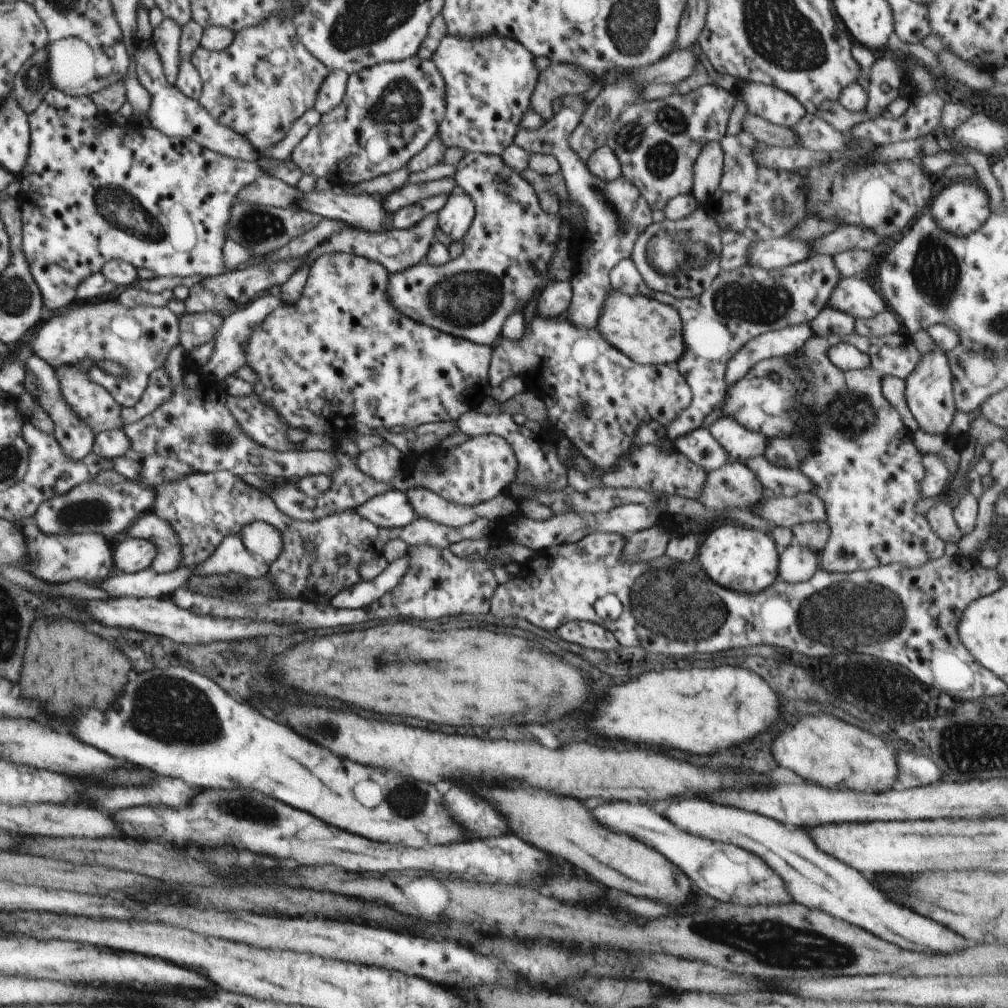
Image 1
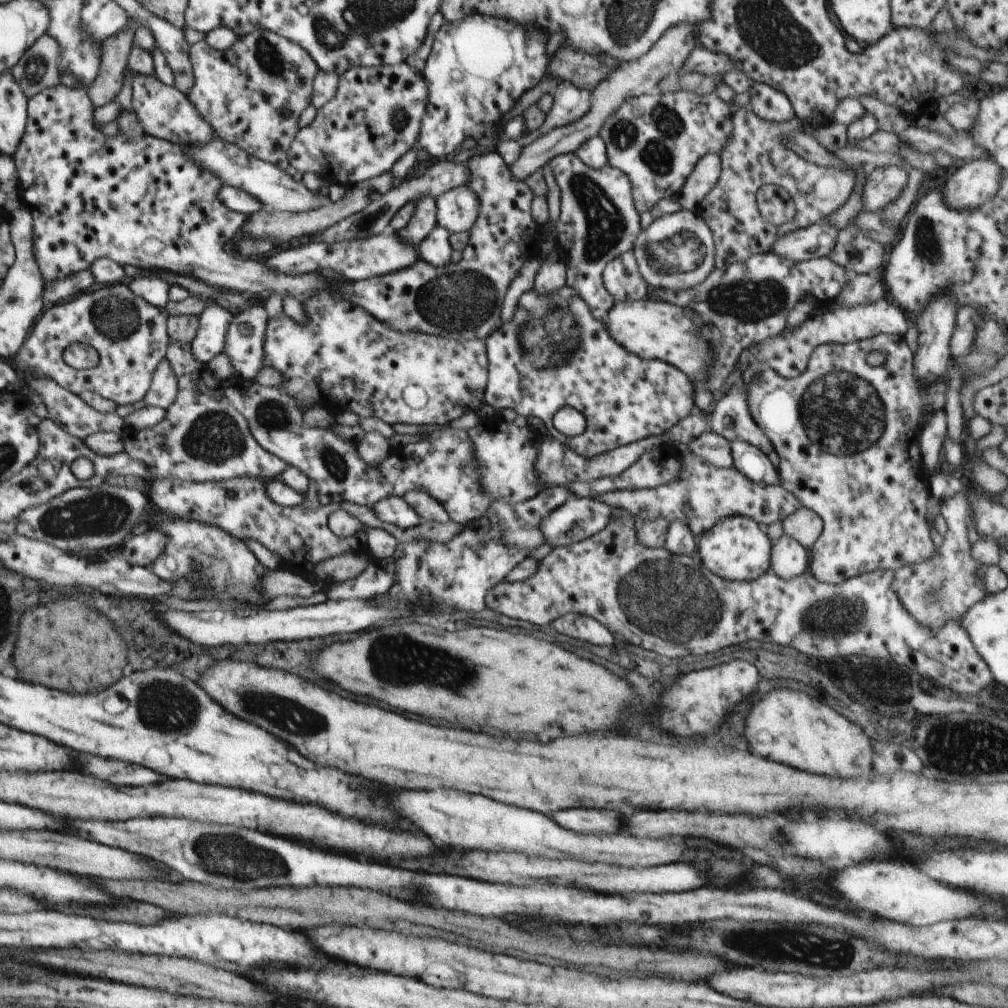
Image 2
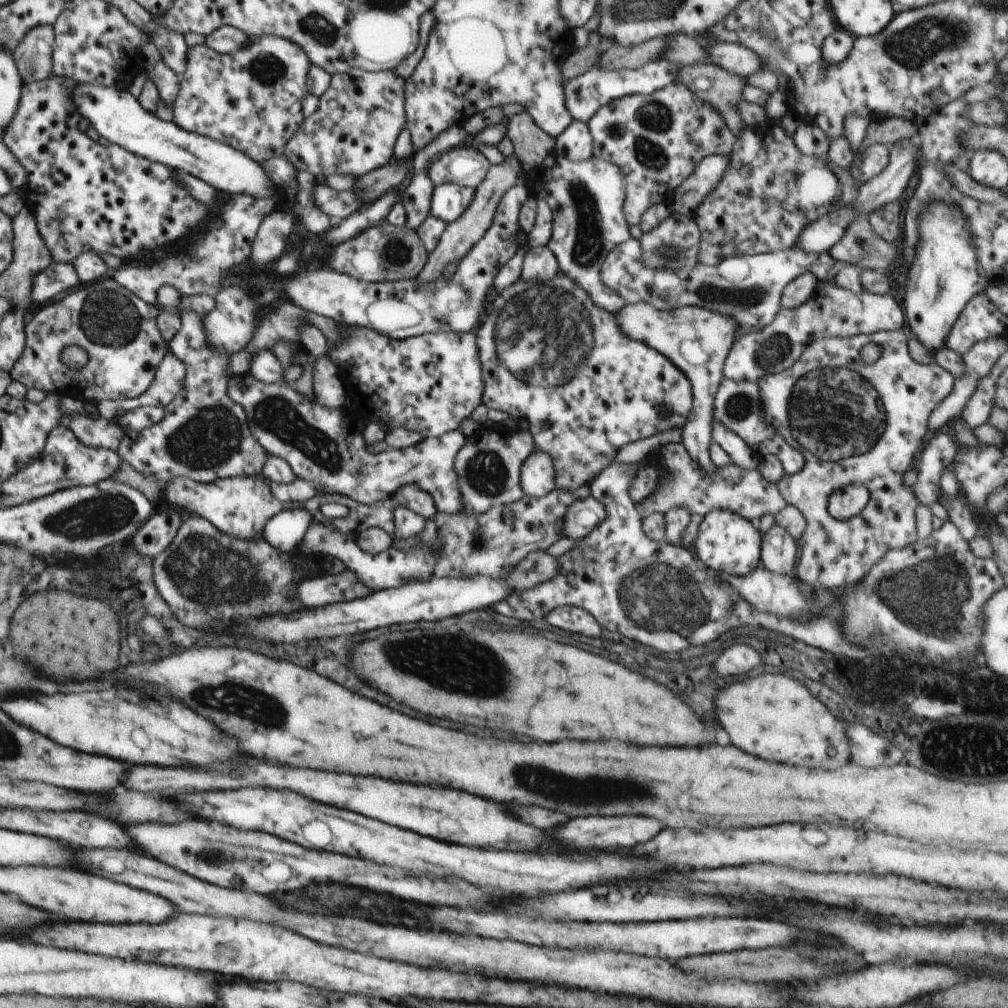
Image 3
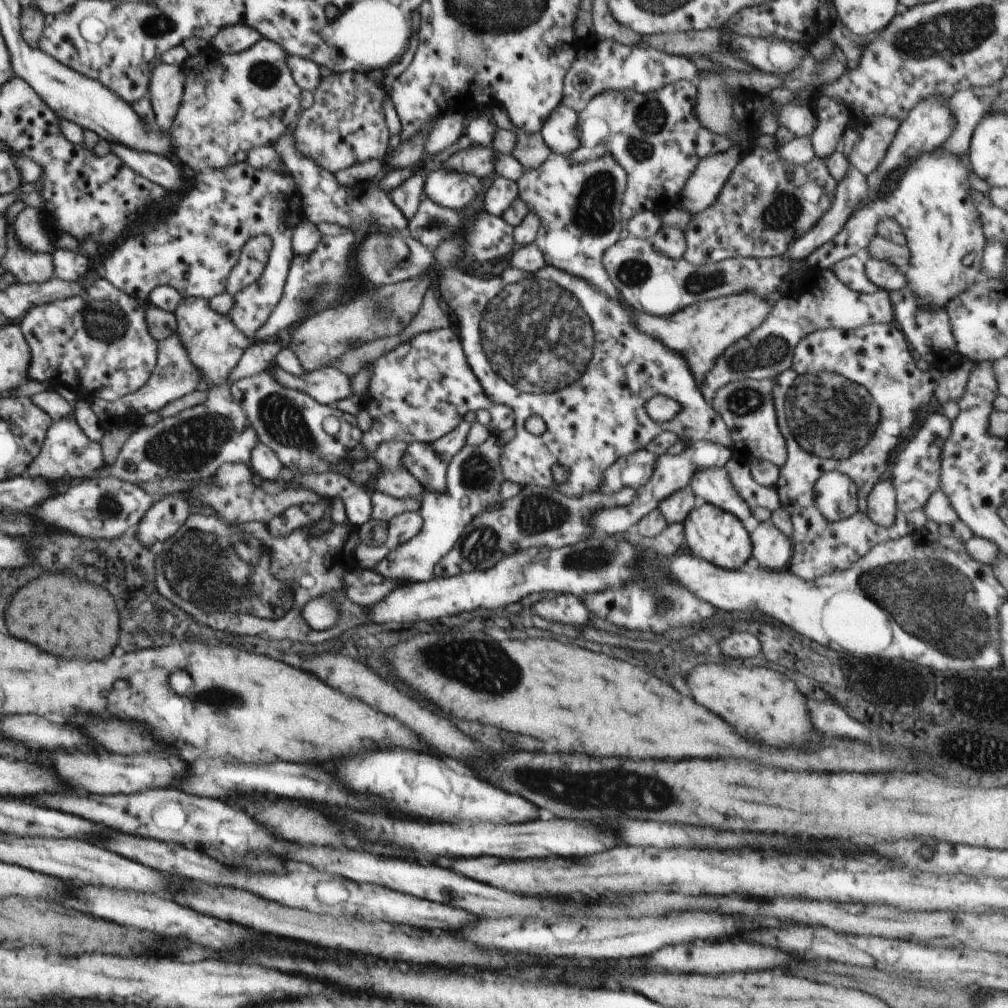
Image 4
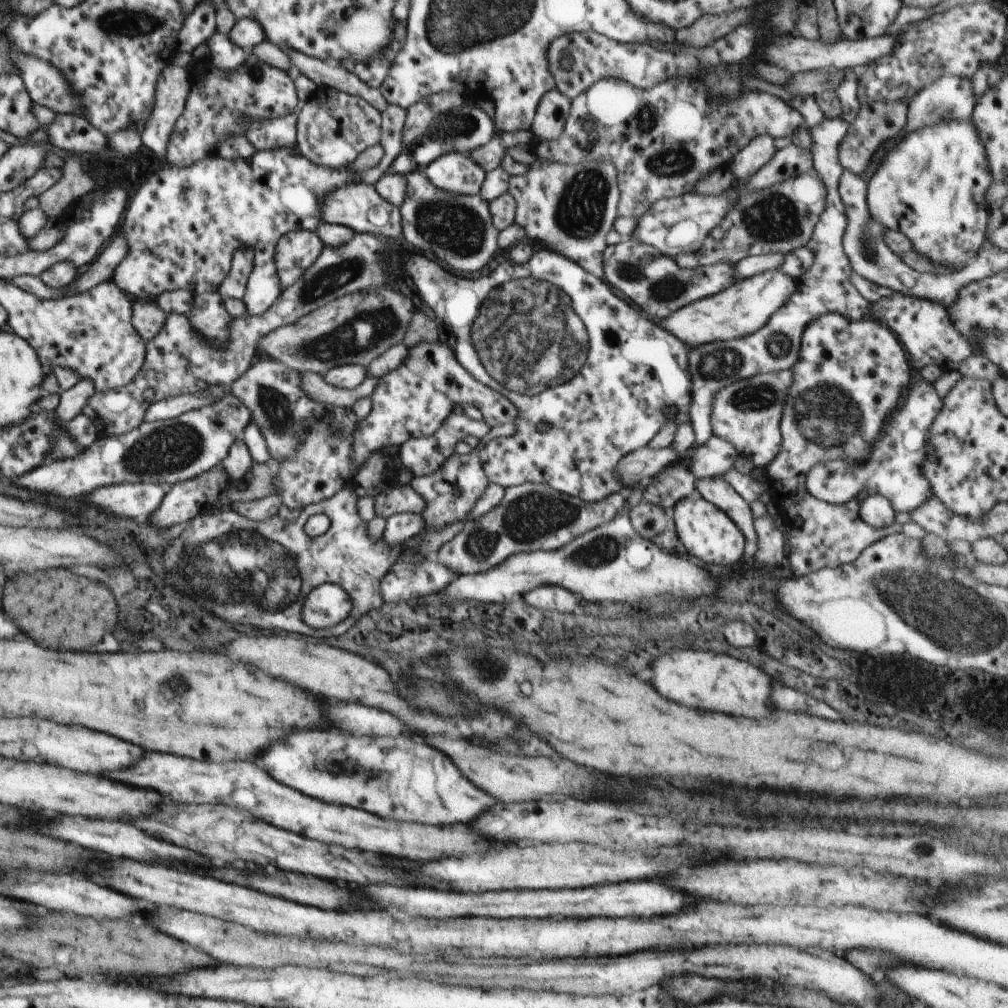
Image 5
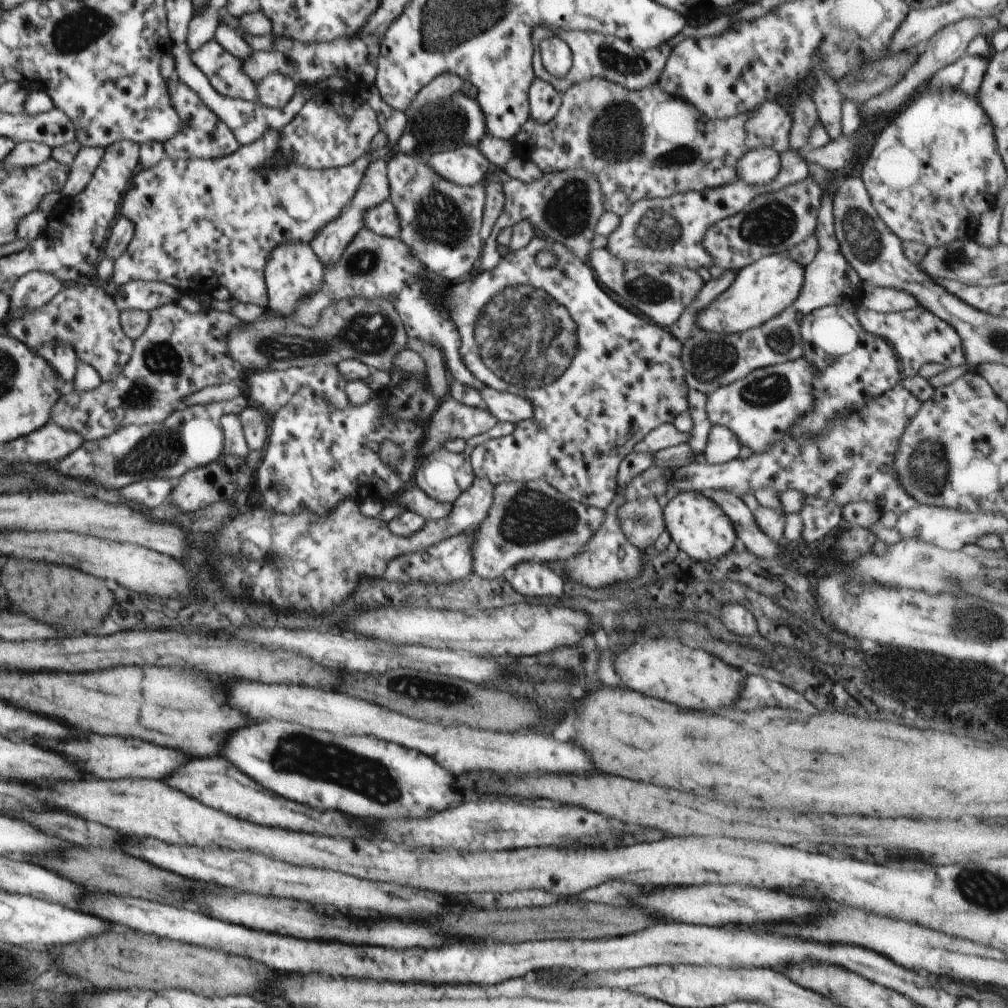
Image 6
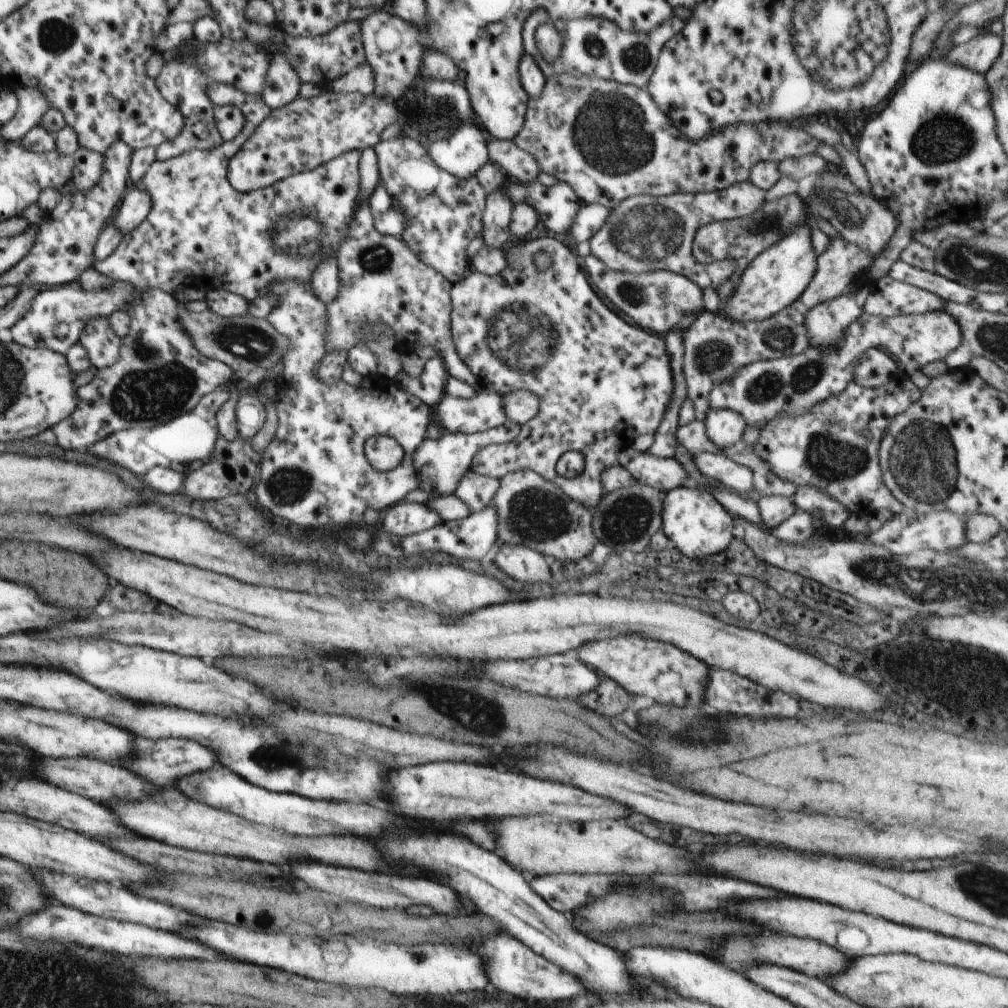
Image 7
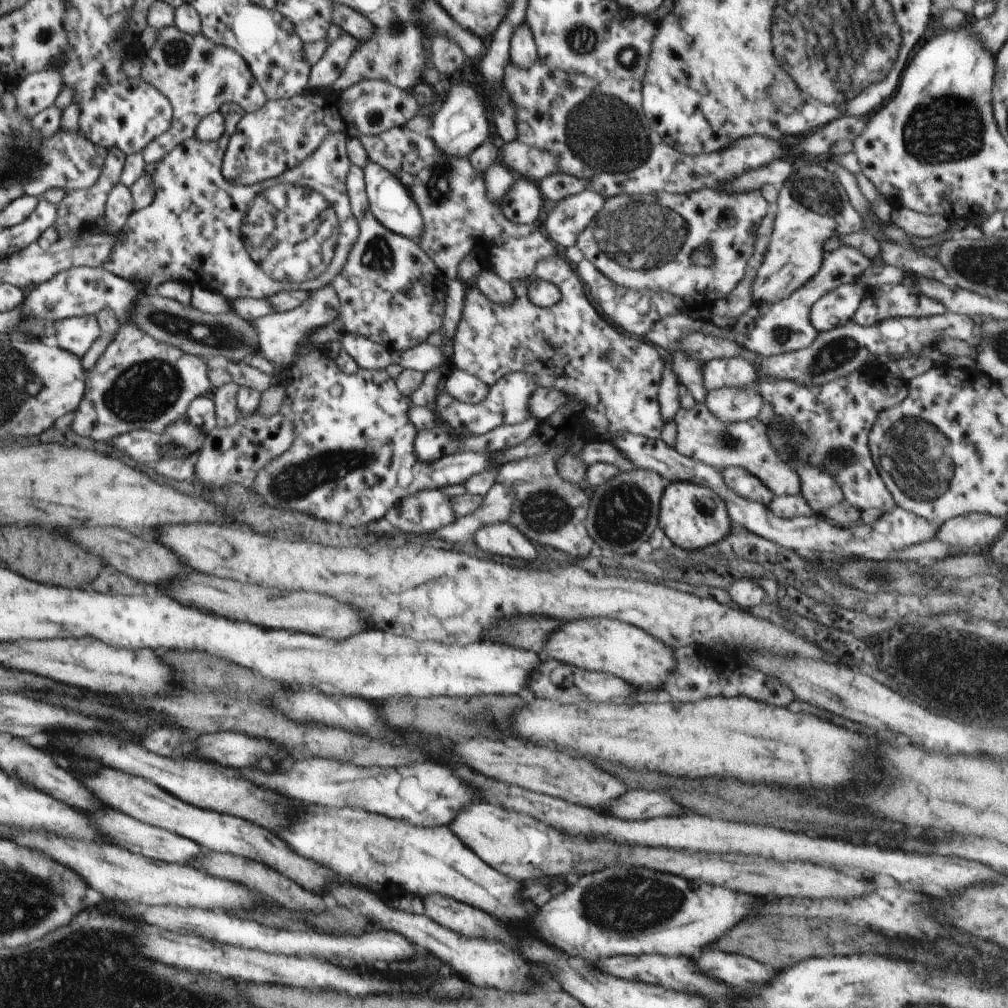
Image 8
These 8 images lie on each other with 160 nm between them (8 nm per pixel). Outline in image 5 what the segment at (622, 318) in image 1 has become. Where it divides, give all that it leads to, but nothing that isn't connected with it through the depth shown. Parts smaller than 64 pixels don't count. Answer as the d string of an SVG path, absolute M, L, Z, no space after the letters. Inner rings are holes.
M780 269L766 271L742 279L725 291L694 301L669 317L656 321L662 329L666 329L692 349L714 341L742 338L760 330L774 312L793 295L796 287L796 280ZM722 477L697 479L696 488L701 497L723 510L742 531L745 540L757 542L753 512L749 503Z

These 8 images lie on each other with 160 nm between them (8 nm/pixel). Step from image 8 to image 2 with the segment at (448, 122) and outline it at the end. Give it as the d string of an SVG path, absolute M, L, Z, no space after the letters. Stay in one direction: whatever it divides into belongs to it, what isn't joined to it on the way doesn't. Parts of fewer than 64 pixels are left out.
M468 186L454 188L435 199L437 224L450 234L468 233L479 215L479 200Z

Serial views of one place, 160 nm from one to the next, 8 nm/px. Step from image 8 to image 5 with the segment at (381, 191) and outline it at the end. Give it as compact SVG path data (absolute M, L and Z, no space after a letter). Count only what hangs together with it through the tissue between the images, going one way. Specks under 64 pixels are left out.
M360 181L332 189L321 204L321 220L328 224L350 227L355 233L370 233L388 238L396 238L403 233L400 209L384 200L373 184Z

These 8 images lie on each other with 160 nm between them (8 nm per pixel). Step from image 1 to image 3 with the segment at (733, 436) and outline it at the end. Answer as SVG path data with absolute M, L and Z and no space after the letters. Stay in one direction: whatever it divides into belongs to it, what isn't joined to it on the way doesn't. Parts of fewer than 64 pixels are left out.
M723 377L715 392L713 417L728 430L738 434L743 441L746 441L746 444L756 455L761 458L767 454L777 456L784 467L785 474L794 474L803 469L805 465L803 454L794 450L773 426L765 422L761 394L759 386L755 382L735 381Z

